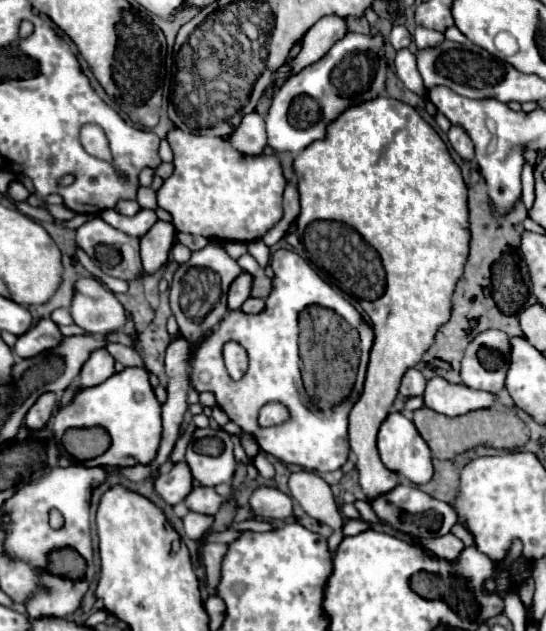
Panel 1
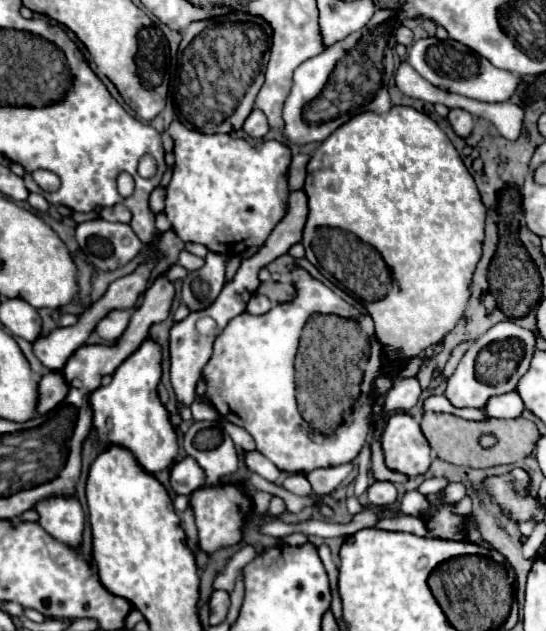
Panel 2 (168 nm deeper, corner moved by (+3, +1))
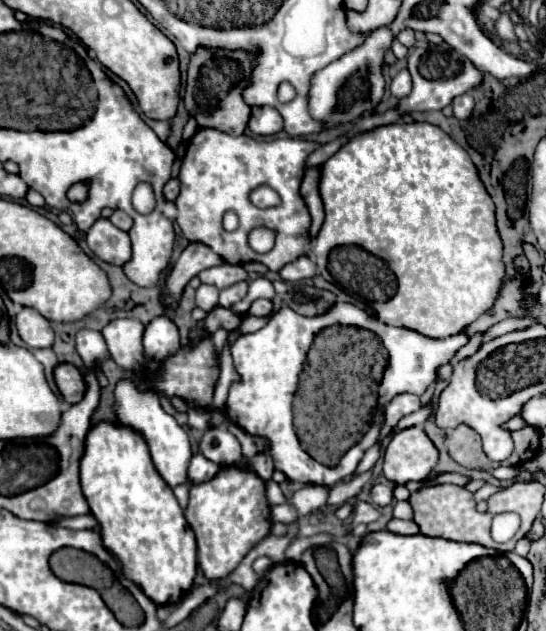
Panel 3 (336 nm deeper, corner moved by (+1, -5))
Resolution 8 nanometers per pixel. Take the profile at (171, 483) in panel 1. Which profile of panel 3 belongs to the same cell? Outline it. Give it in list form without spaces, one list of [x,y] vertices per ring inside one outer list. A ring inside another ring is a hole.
[[[195,454],[189,462],[189,470],[187,470],[187,482],[189,484],[201,484],[201,482],[209,482],[211,478],[215,478],[219,472],[219,466],[215,462],[209,462],[207,458],[203,458],[201,454]]]

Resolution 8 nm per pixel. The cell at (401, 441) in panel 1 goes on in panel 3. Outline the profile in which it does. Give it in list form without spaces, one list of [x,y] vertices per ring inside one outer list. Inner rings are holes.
[[[421,426],[393,432],[385,454],[383,474],[395,484],[425,480],[437,464],[437,448]]]

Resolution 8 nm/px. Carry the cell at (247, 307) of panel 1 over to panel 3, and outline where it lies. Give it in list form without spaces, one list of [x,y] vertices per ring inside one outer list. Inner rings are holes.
[[[259,298],[259,300],[255,300],[253,304],[251,304],[251,308],[249,308],[249,314],[253,314],[253,316],[269,316],[273,312],[273,302],[271,300],[265,300],[265,298]]]

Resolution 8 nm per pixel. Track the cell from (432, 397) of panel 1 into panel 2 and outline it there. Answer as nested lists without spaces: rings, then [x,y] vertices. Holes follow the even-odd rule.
[[[517,392],[495,396],[487,402],[487,408],[485,408],[485,412],[491,418],[519,418],[523,410],[525,410],[525,404]]]

